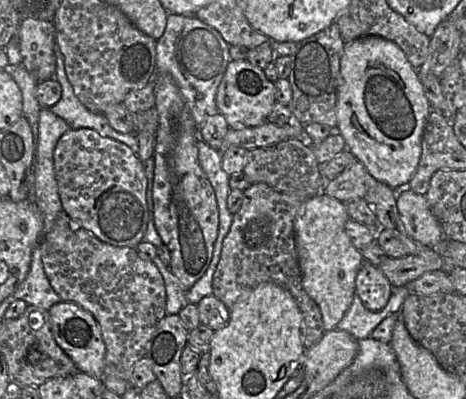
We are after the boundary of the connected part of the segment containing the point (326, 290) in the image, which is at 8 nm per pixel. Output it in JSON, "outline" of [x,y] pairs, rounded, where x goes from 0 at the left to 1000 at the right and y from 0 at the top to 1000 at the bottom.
{"outline":[[[689,481],[646,514],[631,554],[648,717],[685,767],[697,830],[721,825],[721,815],[751,769],[762,699],[783,657],[775,629],[760,619],[740,581],[747,549],[742,511]]]}

